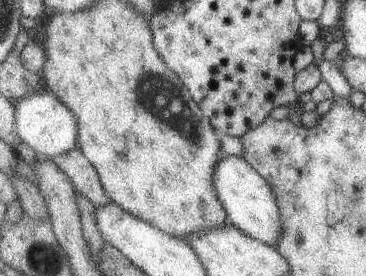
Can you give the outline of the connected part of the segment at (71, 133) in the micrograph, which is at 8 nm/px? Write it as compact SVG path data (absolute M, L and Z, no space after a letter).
M44 89L17 102L16 122L21 139L36 152L49 157L68 154L79 147L80 122L55 93Z

